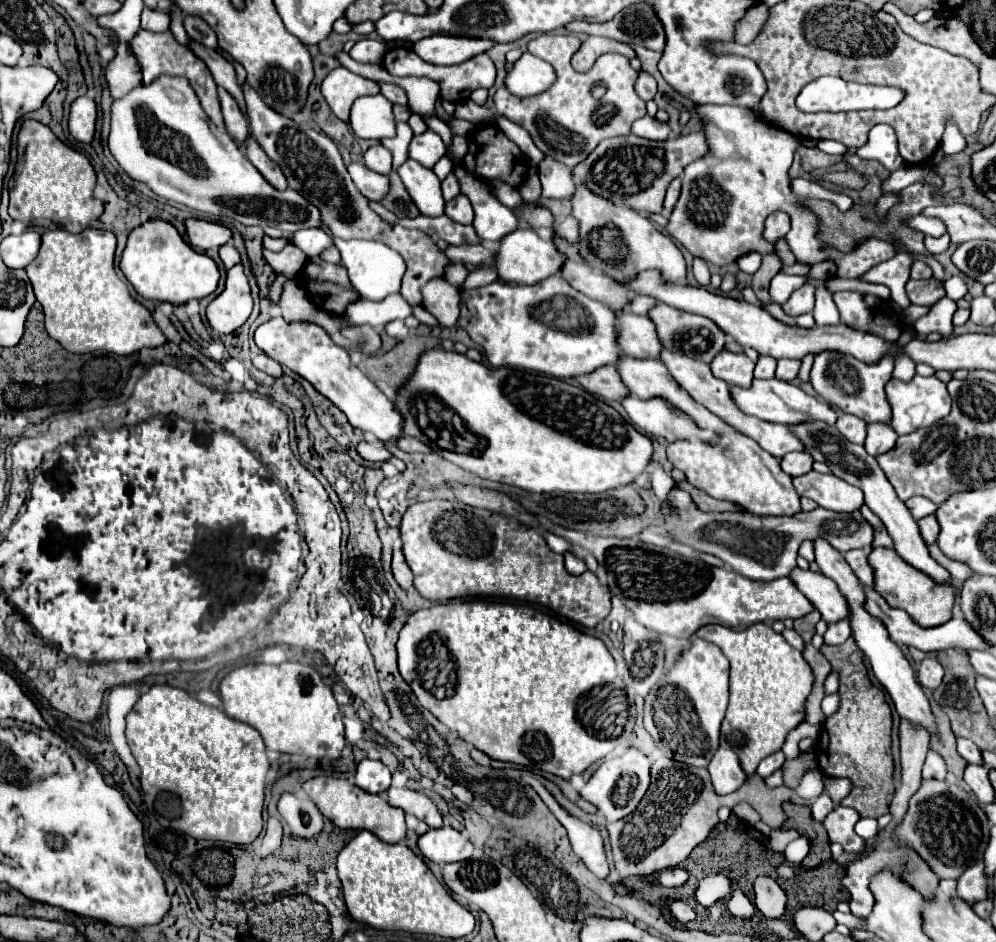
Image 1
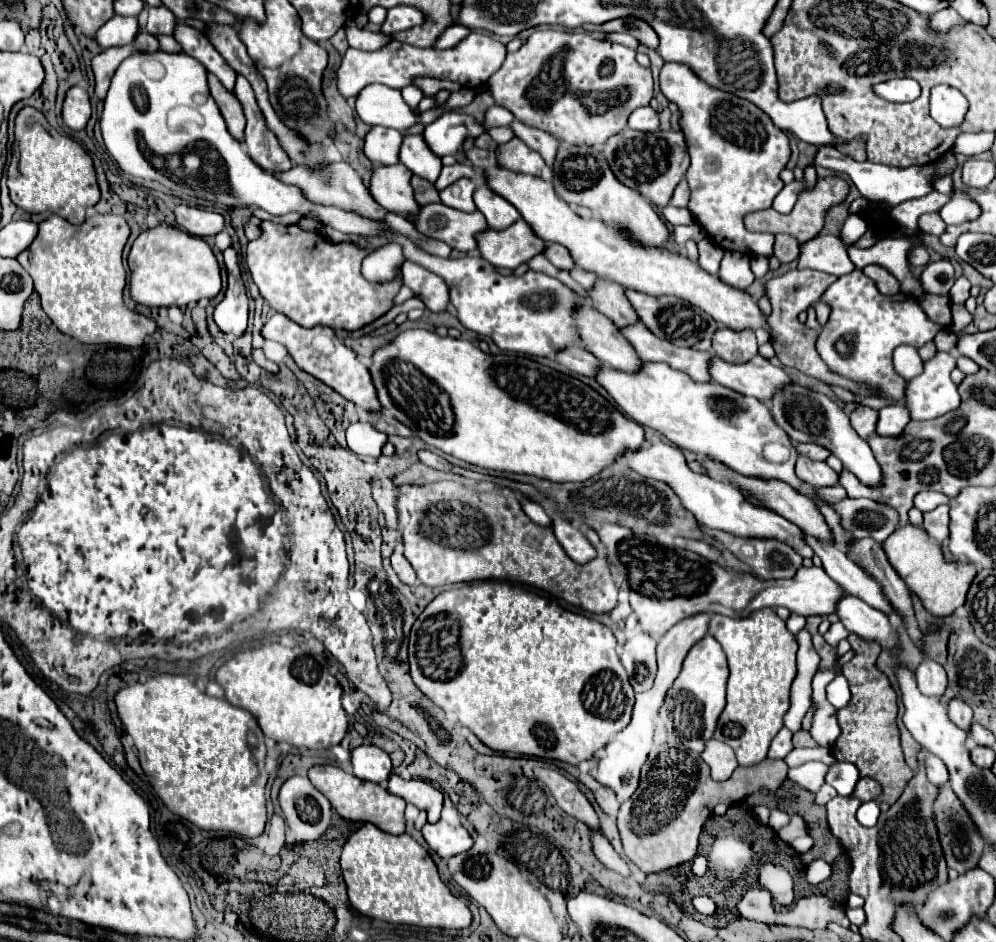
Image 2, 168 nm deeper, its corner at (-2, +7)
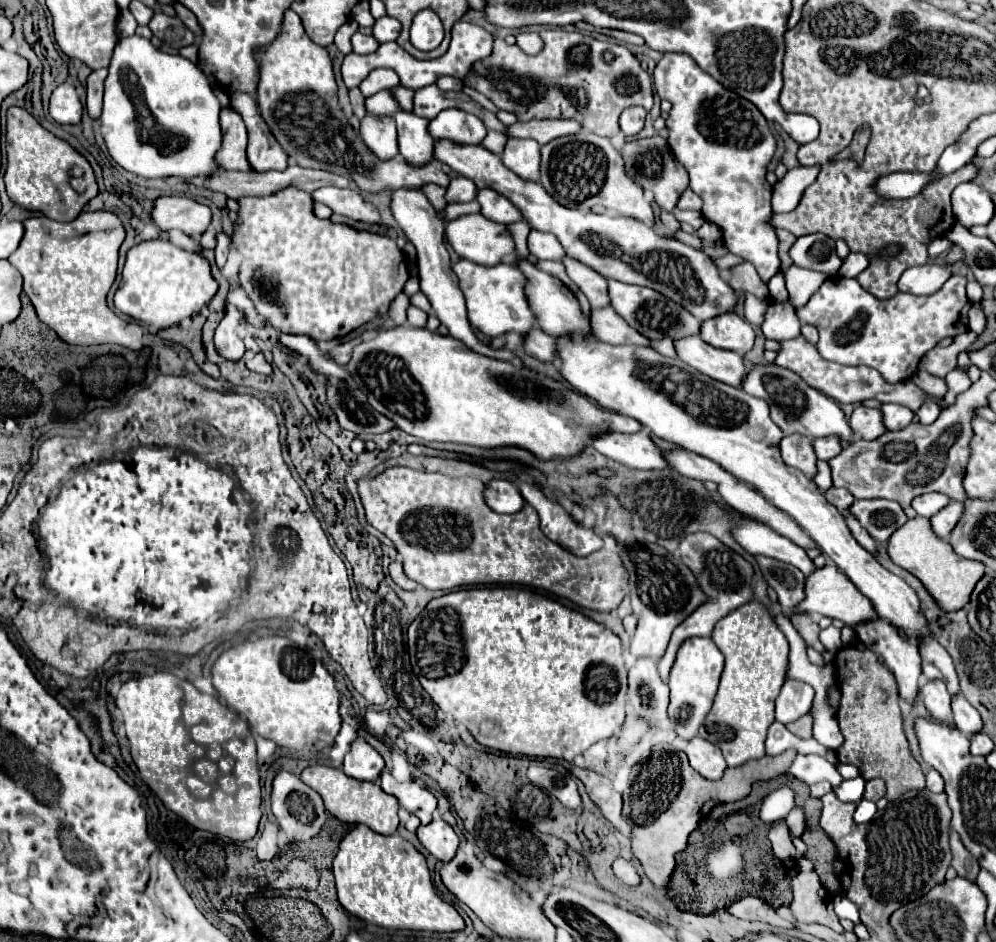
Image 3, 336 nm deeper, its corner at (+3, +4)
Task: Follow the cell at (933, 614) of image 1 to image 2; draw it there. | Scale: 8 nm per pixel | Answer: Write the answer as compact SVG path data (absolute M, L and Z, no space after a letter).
M912 525L900 527L884 541L882 547L886 551L890 565L896 569L896 573L900 573L900 579L906 583L908 591L922 601L928 613L936 617L946 617L946 615L952 615L960 605L964 605L968 587L976 575L974 565L962 563L962 561L954 561L954 563L944 561L942 545L936 541L930 541L924 529L918 529Z

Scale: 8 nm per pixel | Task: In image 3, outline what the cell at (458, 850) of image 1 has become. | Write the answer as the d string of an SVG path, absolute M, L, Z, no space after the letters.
M441 818L431 820L427 826L419 826L417 836L421 844L441 862L449 862L459 848L459 836Z

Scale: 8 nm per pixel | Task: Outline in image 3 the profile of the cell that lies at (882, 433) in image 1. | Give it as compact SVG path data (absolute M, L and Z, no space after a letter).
M883 404L881 412L883 412L883 422L887 430L901 430L907 424L911 424L911 420L915 418L915 412L901 404Z

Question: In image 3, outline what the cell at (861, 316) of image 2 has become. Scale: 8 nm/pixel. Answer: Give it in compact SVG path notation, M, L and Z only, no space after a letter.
M951 276L943 288L931 296L913 296L899 292L889 300L877 300L873 294L861 288L855 278L829 278L821 284L821 288L809 298L809 302L797 310L797 316L803 324L813 324L819 330L819 354L825 360L845 364L845 366L871 366L879 370L879 374L887 382L903 382L917 372L919 360L929 352L939 340L963 332L963 310L971 308L971 302L965 294L965 276Z

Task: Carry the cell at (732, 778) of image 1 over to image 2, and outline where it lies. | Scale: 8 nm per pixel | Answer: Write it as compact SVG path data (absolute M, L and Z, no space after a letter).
M710 739L706 743L706 749L702 753L702 759L710 765L712 769L712 779L714 781L724 781L730 779L730 775L734 773L734 769L738 767L734 749L722 741Z

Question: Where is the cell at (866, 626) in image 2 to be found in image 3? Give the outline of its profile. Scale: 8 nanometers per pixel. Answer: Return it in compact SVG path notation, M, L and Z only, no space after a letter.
M883 618L855 626L855 634L857 634L857 638L859 638L869 650L873 650L877 656L883 658L885 666L887 666L887 668L895 674L895 678L897 678L899 696L903 698L903 702L905 702L907 706L913 706L915 700L917 700L919 678L921 678L921 656L919 656L917 646L911 644L909 640L905 640L891 624L885 622Z

